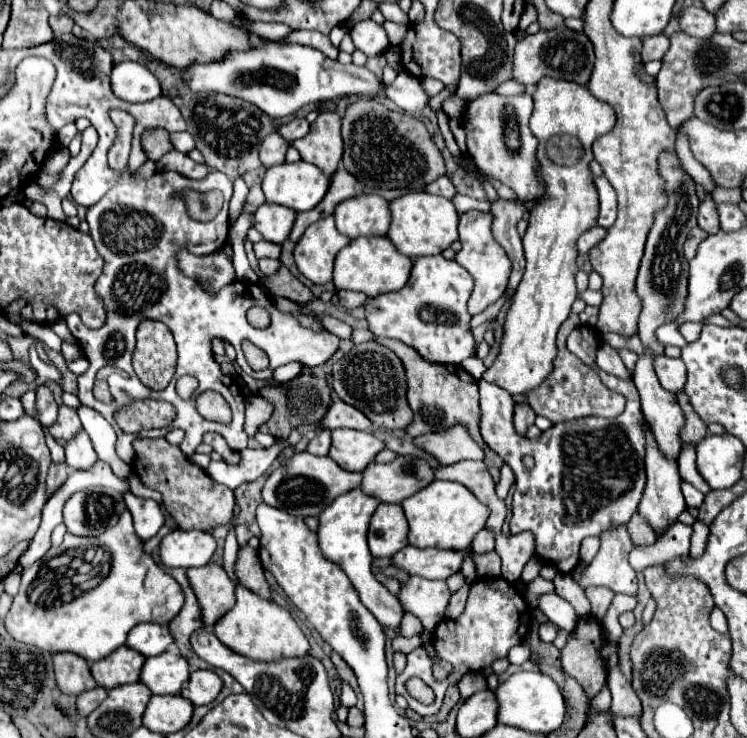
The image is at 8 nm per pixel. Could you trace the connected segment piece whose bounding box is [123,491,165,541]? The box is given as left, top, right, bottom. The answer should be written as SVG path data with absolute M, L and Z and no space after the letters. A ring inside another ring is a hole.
M131 491L123 493L127 509L133 515L133 525L135 525L135 533L147 541L151 539L163 525L165 525L165 515L161 511L161 505L153 499L141 499L137 495L133 495Z

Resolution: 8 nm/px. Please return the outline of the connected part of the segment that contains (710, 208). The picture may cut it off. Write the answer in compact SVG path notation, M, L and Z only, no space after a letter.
M705 199L699 207L699 227L703 231L707 231L709 235L711 233L717 233L719 231L719 215L717 215L717 205L713 199Z

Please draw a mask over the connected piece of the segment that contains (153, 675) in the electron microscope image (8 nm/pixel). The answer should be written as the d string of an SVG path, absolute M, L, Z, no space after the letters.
M169 651L157 657L149 657L141 671L141 683L145 683L155 695L177 695L187 679L187 659Z

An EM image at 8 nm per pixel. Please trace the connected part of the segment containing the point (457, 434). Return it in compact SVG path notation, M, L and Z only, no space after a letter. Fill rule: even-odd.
M461 423L439 433L421 435L419 439L415 439L415 443L433 453L443 465L453 465L463 459L483 459L485 455L483 449L469 435L469 429L465 429L465 425Z

